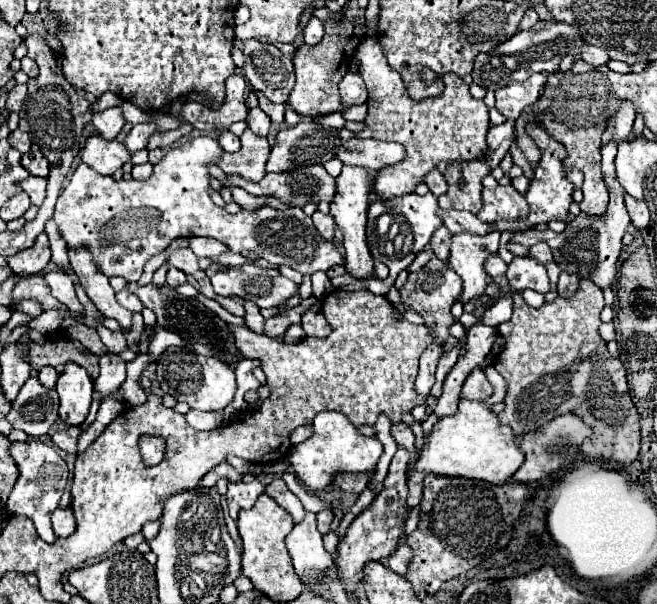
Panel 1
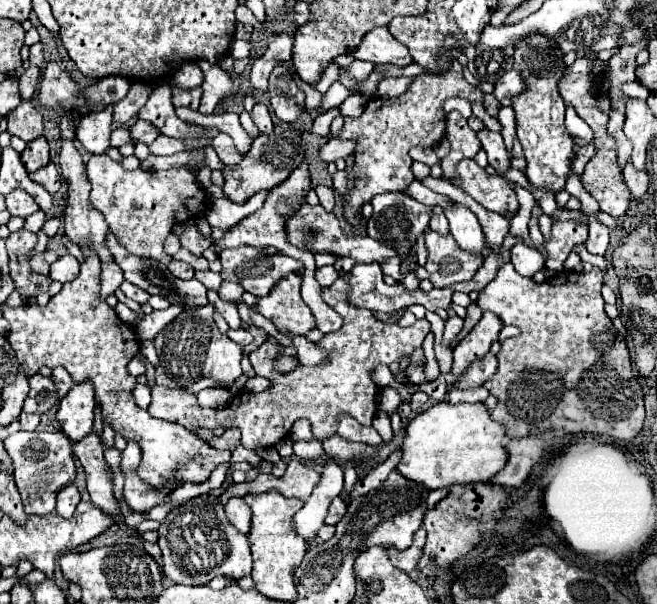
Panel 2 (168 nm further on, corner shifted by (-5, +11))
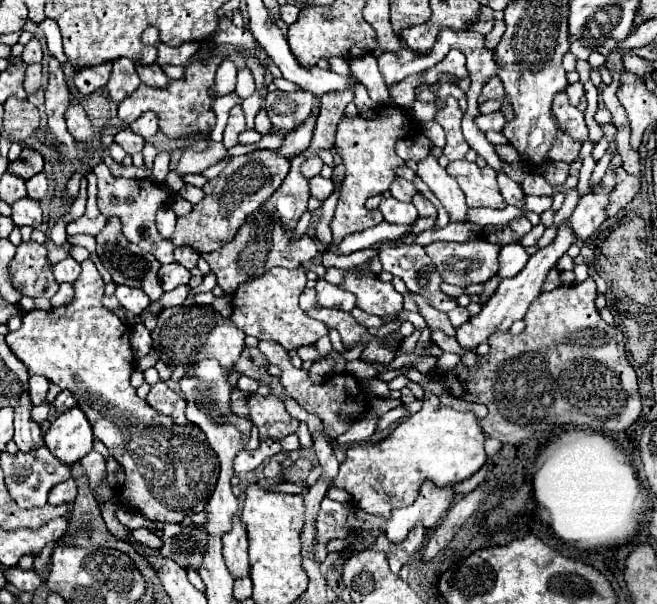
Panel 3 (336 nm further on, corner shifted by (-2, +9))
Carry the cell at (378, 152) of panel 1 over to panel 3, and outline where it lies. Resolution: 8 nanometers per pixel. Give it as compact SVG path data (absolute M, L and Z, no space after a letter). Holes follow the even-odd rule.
M312 155L312 157L308 157L308 159L304 161L304 165L302 165L302 175L308 177L308 179L312 179L312 177L316 177L316 175L320 173L322 167L324 167L324 161L320 159L320 155Z

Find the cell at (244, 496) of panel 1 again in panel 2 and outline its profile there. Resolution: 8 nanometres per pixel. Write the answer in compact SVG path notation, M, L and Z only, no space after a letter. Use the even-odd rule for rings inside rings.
M235 497L233 501L229 501L225 505L225 515L227 515L229 523L239 533L249 535L249 529L251 529L251 509L249 509L249 505L241 497Z

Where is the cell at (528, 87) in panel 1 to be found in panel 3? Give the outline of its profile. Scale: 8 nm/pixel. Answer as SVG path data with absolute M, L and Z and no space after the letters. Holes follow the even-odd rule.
M492 77L492 79L484 85L478 101L484 103L484 101L490 101L490 99L504 99L504 97L506 97L506 93L504 93L504 85L500 83L500 77Z

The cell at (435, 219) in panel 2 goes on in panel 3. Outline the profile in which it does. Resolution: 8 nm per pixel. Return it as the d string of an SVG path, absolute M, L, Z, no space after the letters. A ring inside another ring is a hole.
M416 195L412 203L416 205L420 217L432 217L432 219L436 219L436 207L424 195Z

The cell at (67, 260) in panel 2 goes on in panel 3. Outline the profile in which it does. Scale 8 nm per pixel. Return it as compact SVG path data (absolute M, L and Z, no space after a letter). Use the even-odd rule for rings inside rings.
M68 257L68 259L52 265L52 273L58 283L66 283L66 281L72 283L80 275L80 263L74 257Z

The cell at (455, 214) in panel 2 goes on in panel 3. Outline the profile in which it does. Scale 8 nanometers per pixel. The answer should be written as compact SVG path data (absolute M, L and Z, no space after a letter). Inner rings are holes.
M428 155L418 163L418 177L428 185L428 189L438 197L442 207L448 211L452 223L462 223L466 221L468 205L464 199L462 189L458 187L456 179L446 173L444 167L438 165L438 161Z

